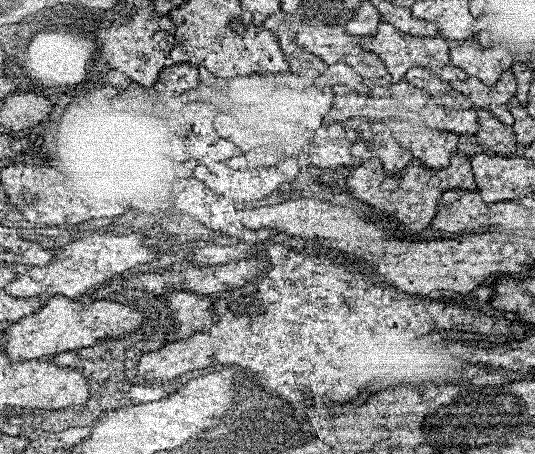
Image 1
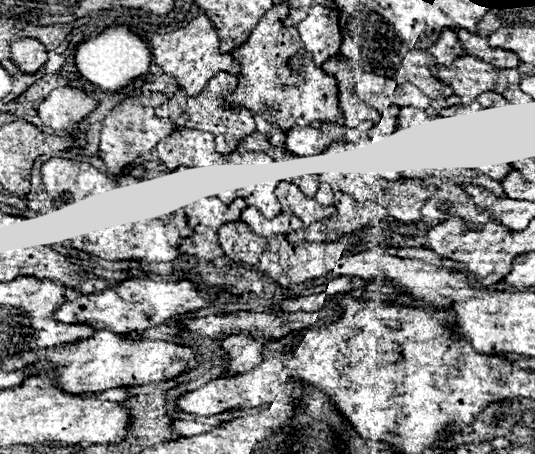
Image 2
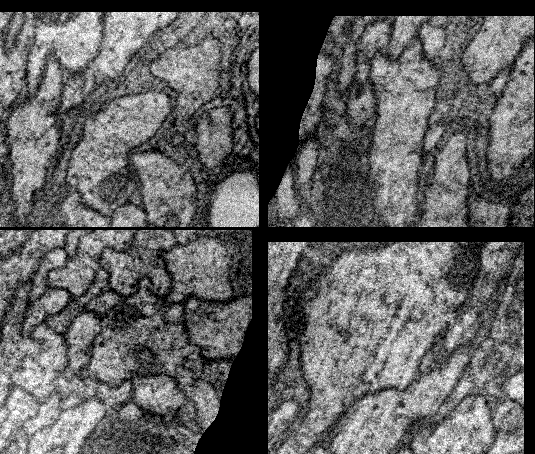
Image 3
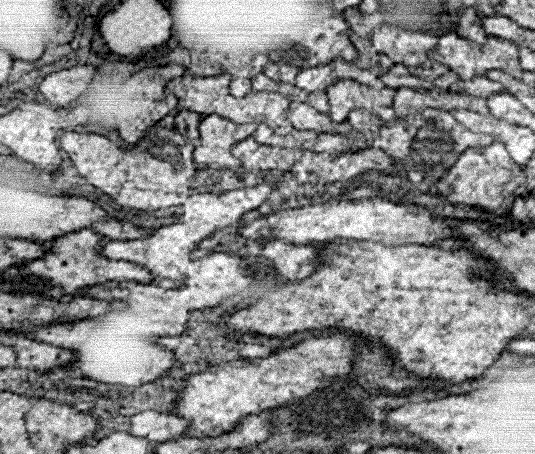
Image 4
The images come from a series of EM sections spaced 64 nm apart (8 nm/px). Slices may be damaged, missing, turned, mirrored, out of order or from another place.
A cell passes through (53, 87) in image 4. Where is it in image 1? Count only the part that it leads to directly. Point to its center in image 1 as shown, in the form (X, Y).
(19, 111)

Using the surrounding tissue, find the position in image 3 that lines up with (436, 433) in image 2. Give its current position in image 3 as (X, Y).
(308, 318)

